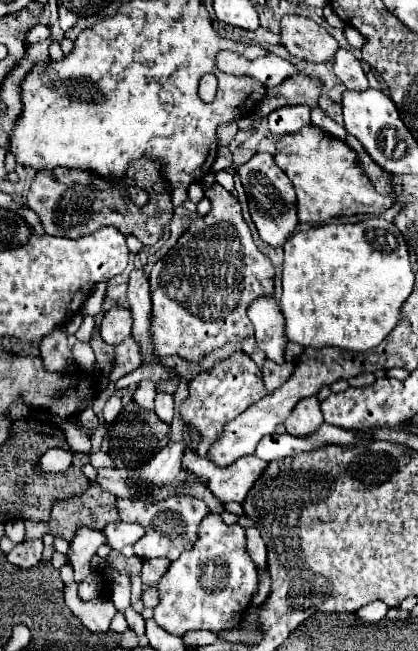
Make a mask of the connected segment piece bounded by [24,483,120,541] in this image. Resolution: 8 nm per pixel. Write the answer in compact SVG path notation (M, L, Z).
M90 483L90 487L70 499L58 499L54 501L52 509L50 509L50 519L48 521L30 521L26 519L26 539L34 539L34 537L42 537L46 531L52 535L64 535L68 541L74 537L74 531L80 525L86 525L90 529L104 529L106 523L110 521L120 521L118 511L116 511L116 497L110 491L104 491L102 487L98 487L96 483Z

